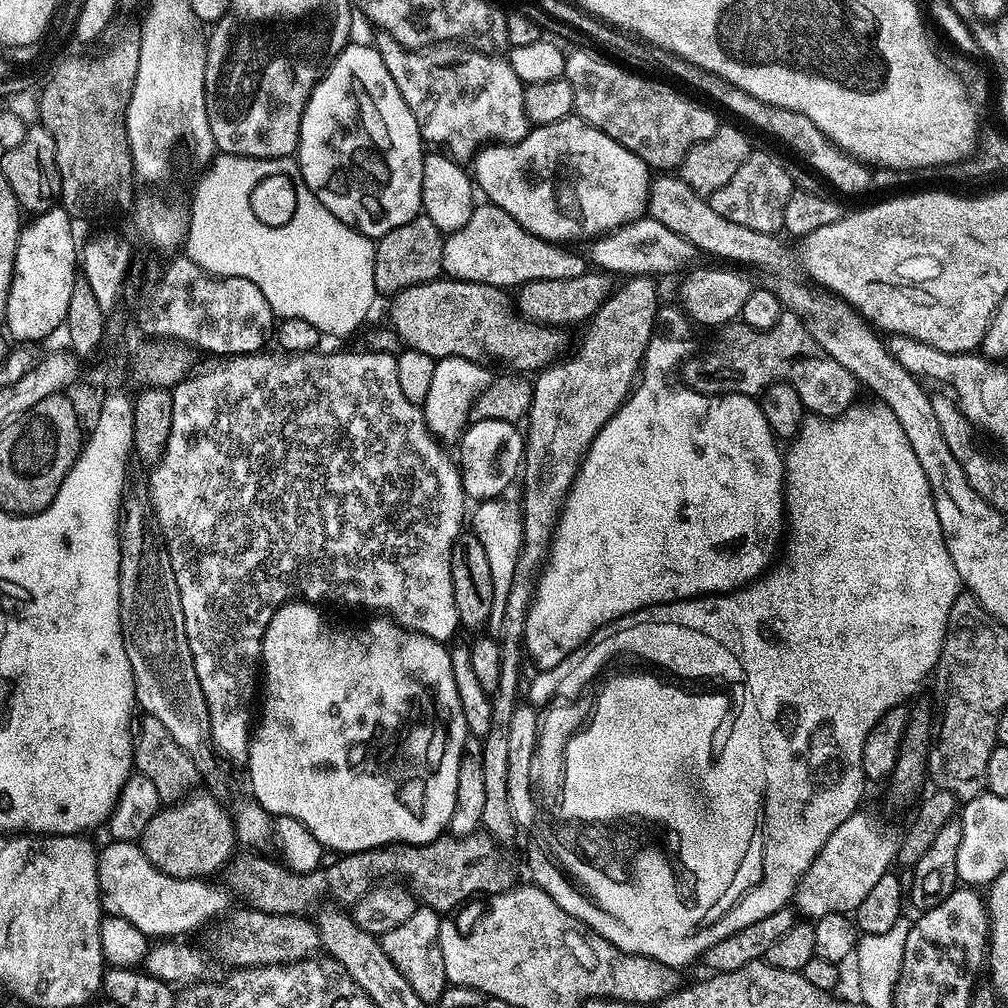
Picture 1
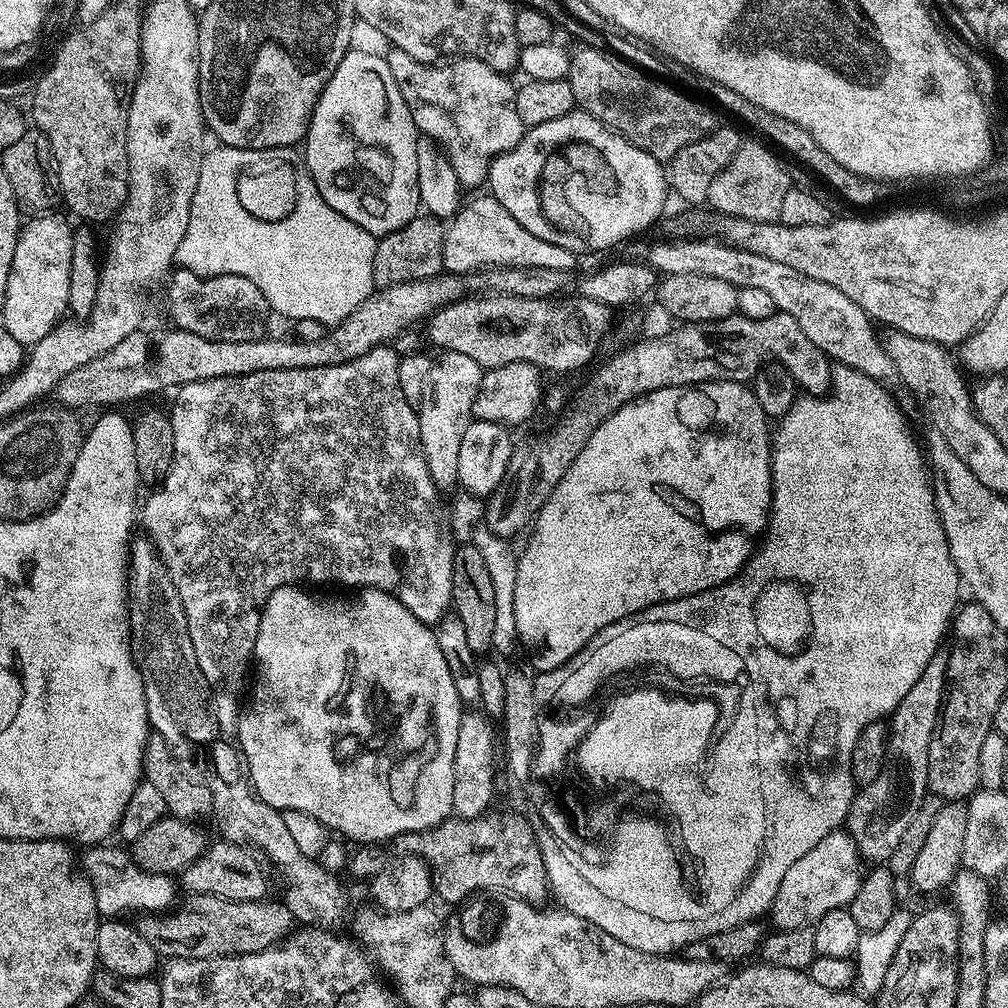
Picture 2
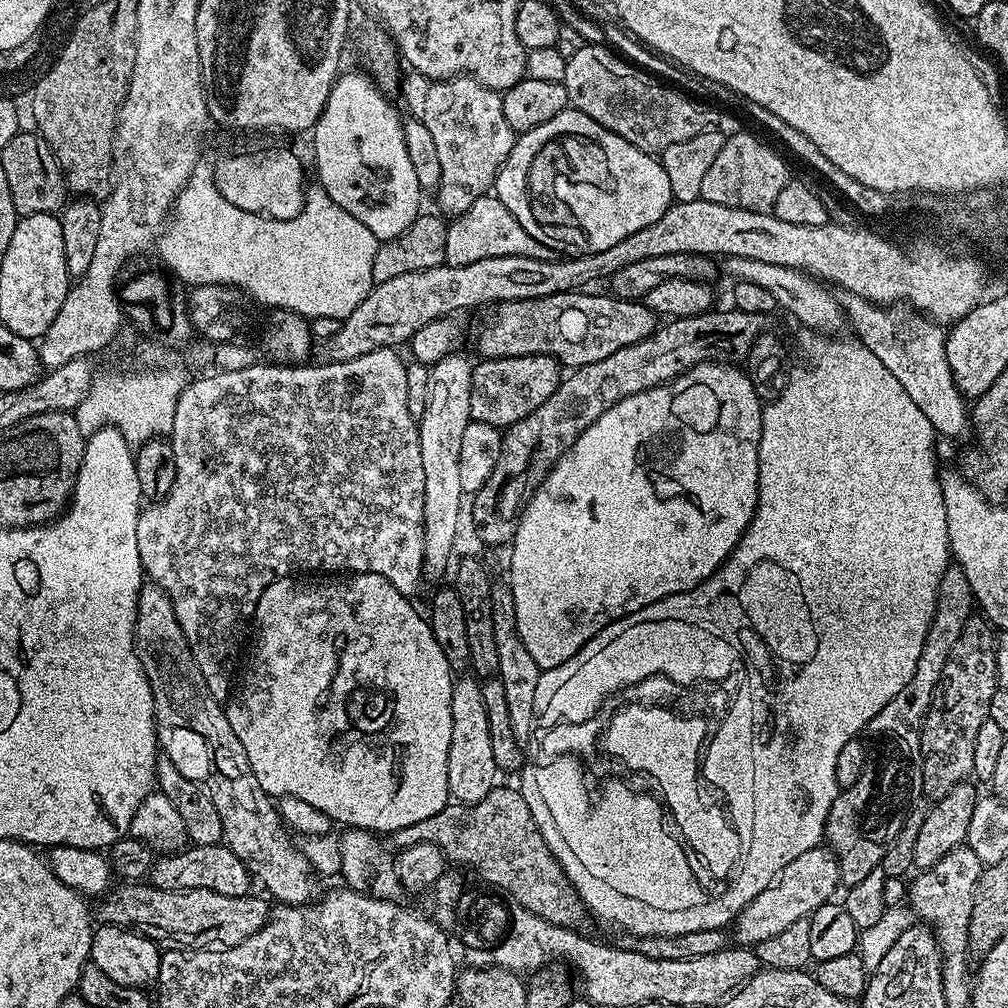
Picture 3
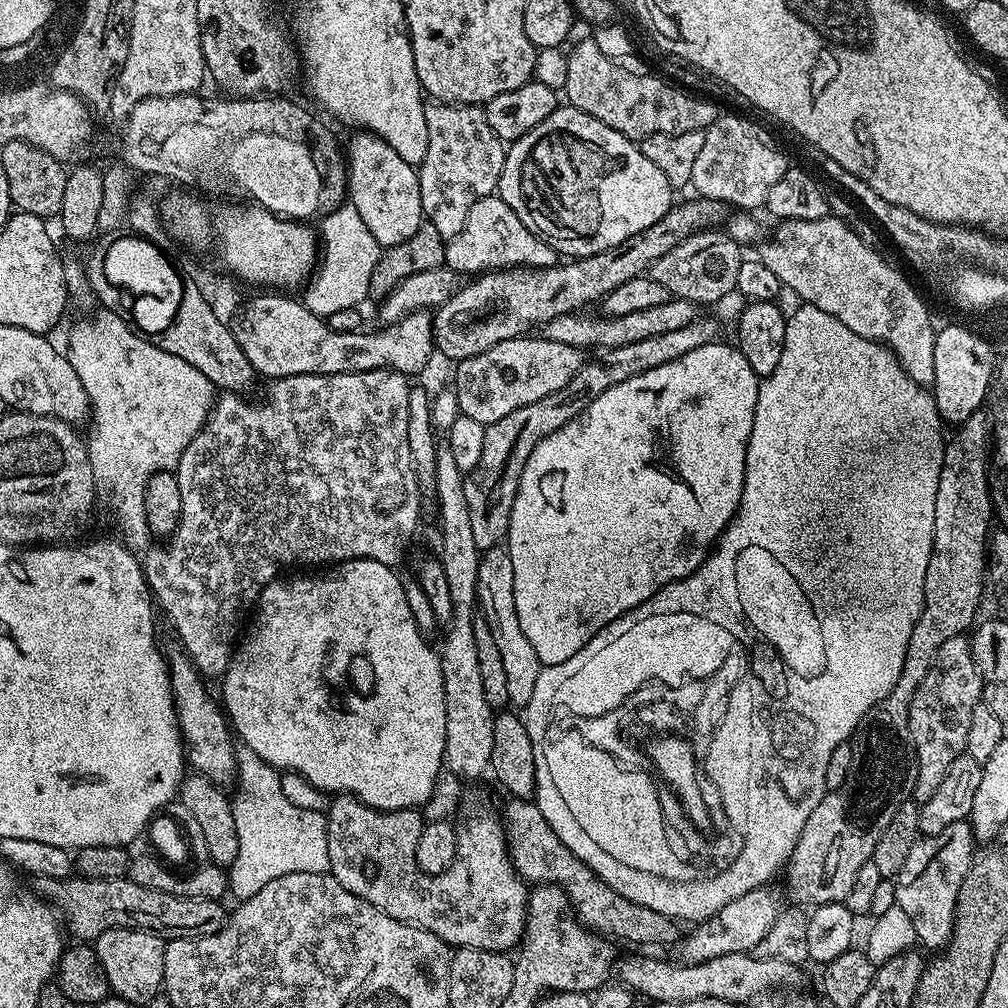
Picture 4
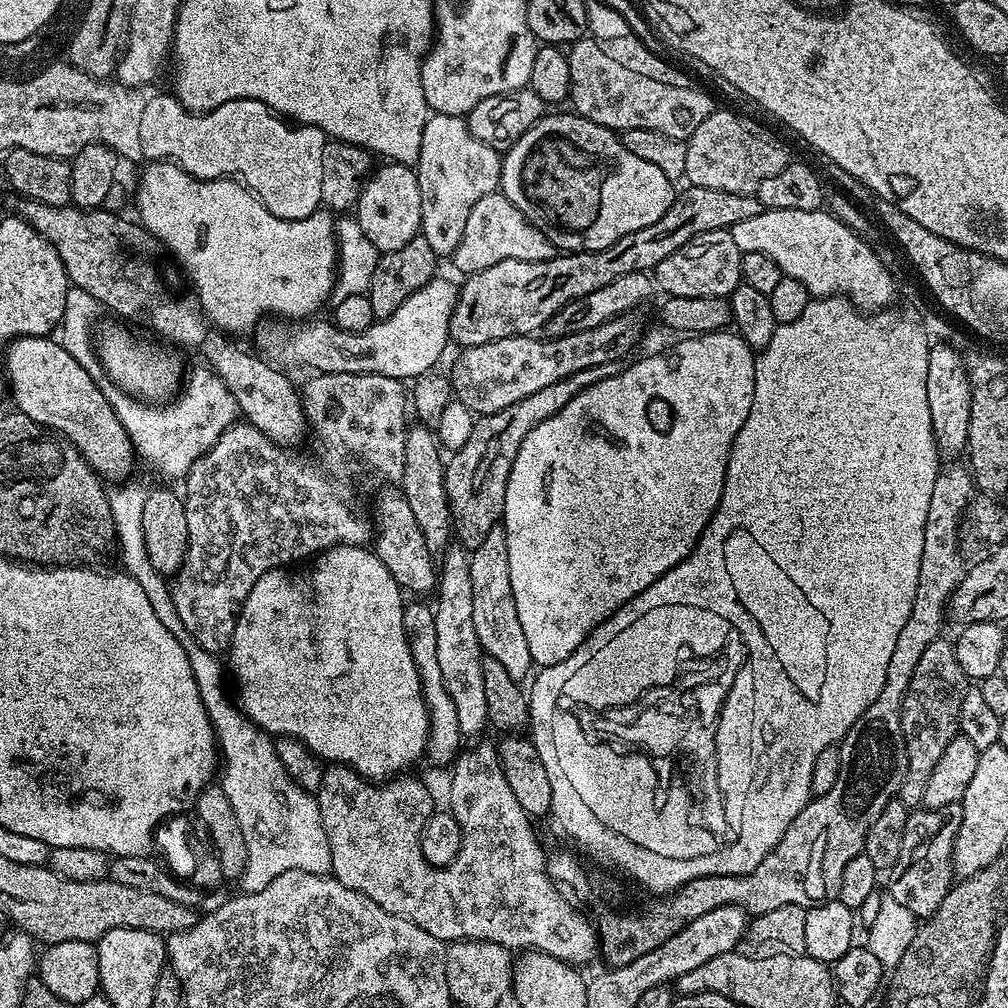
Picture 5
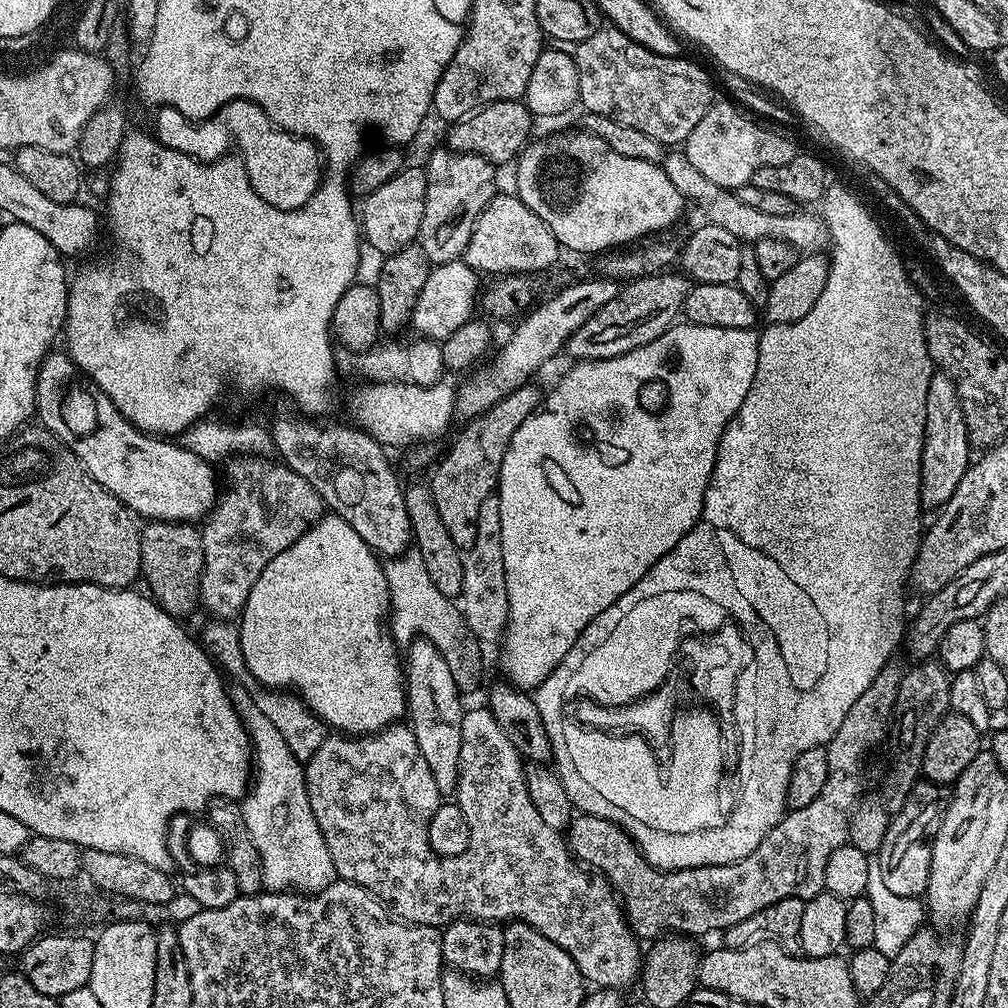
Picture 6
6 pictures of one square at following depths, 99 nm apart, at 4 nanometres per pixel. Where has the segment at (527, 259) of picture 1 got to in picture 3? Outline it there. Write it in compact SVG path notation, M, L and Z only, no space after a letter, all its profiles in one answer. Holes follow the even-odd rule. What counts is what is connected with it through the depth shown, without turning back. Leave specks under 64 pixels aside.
M489 194L478 198L478 202L470 206L470 210L466 210L448 224L444 263L450 266L470 266L470 262L482 262L482 258L498 258L499 256L525 256L551 260L554 253L552 249L542 246L538 238L526 234L518 218L514 218L514 214L506 210L504 203L495 194Z

